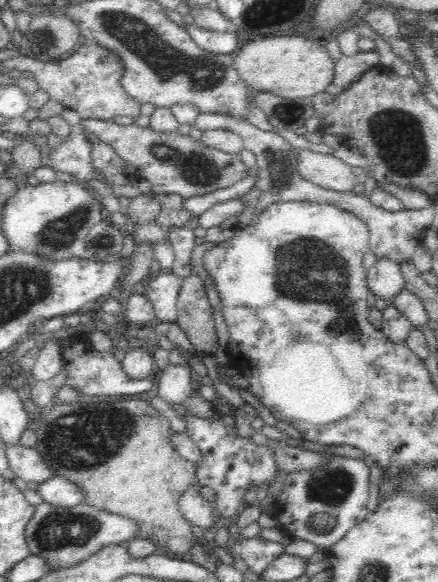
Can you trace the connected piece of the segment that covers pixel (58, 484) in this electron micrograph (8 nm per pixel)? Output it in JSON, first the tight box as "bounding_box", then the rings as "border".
{"bounding_box":[38,477,87,507],"border":[[[54,477],[40,485],[38,493],[42,495],[44,502],[62,507],[86,504],[87,499],[82,487],[64,477]]]}

